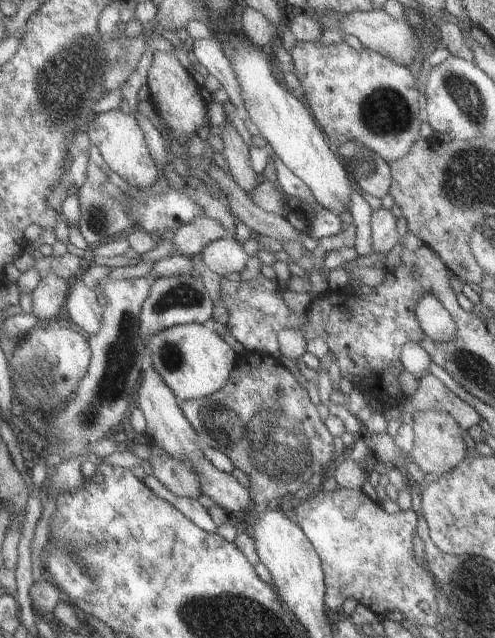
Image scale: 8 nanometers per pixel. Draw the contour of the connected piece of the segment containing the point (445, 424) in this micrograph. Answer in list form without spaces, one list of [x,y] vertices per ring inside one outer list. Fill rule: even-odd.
[[[427,410],[417,412],[412,424],[415,441],[408,453],[412,462],[418,466],[423,474],[432,474],[440,478],[458,466],[467,457],[467,446],[462,438],[463,430],[450,415],[445,412]]]

